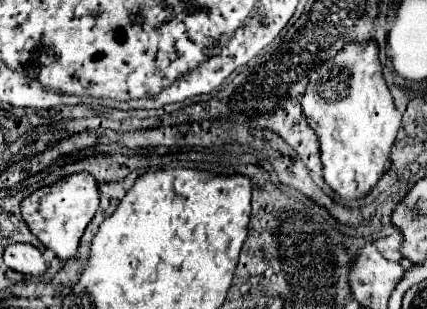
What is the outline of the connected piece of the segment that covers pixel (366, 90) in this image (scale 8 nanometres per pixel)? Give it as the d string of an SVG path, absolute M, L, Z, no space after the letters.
M374 39L362 43L346 43L338 55L326 59L320 67L308 77L306 91L302 97L302 111L306 115L308 125L316 131L320 141L324 179L326 183L342 197L342 199L358 199L364 197L376 181L384 175L384 163L390 155L392 143L396 139L402 115L394 107L392 93L382 77L382 65L378 59L378 43Z

